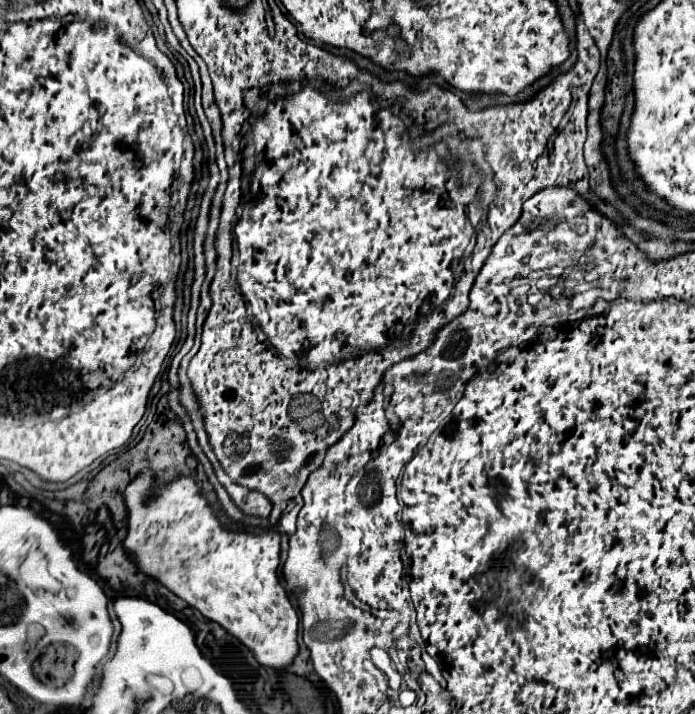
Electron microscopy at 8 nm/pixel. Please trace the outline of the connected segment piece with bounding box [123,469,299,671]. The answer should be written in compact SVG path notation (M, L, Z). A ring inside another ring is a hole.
M143 469L127 485L123 497L127 507L127 537L123 539L123 549L137 565L137 569L159 581L187 605L199 609L201 615L227 629L227 633L237 637L247 649L253 651L255 659L263 667L273 667L277 671L291 667L299 653L299 615L277 577L279 533L269 530L265 535L254 535L228 531L209 507L209 501L197 487L195 479L187 475L177 475L173 481L157 485L153 471Z

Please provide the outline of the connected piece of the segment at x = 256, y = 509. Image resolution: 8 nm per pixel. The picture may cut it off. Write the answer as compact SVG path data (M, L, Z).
M217 459L213 461L213 467L215 467L215 473L217 473L219 481L225 485L225 489L229 491L229 495L233 497L233 501L237 503L237 507L239 507L243 513L257 515L257 517L267 517L267 515L271 513L273 503L271 503L263 493L233 483L231 477L221 469L221 465L219 465Z

